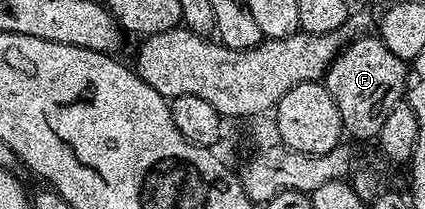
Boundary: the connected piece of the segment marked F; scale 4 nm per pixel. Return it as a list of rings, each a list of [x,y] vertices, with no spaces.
[[[365,34],[360,38],[348,44],[341,49],[341,53],[334,58],[329,69],[323,77],[325,89],[335,98],[335,106],[339,106],[339,118],[341,119],[342,129],[349,132],[357,140],[372,141],[383,130],[383,121],[386,120],[387,114],[399,103],[402,103],[403,97],[407,92],[407,64],[391,50],[376,35]]]

